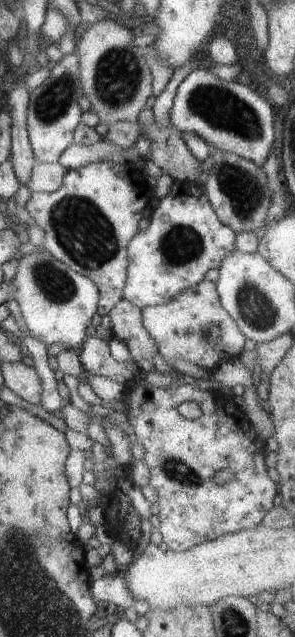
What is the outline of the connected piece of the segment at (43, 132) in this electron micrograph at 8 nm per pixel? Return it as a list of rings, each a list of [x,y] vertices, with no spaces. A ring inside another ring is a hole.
[[[76,50],[50,67],[50,75],[40,86],[29,92],[27,131],[38,163],[58,163],[62,153],[73,144],[73,134],[80,124],[83,111],[78,101],[85,98]]]

